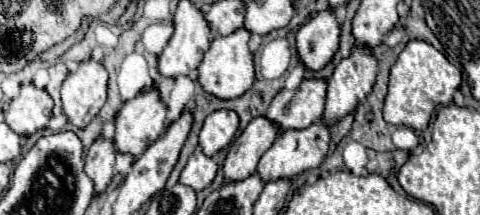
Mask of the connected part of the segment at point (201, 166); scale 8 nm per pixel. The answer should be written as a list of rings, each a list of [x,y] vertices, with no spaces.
[[[196,147],[196,151],[194,151],[192,157],[188,159],[186,167],[182,169],[180,183],[192,187],[194,191],[202,191],[202,189],[206,189],[206,187],[214,181],[216,171],[218,171],[216,161],[210,159],[210,157],[206,157],[206,155],[202,153],[202,149]]]

